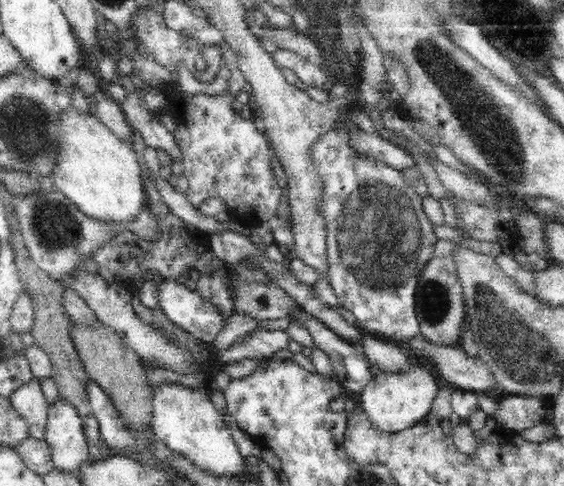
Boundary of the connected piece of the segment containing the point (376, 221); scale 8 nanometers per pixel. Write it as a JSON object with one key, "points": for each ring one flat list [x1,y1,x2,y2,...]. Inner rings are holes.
{"points":[[330,131,328,134,324,135,324,137,320,139,320,143,314,147,314,160,316,160,316,166,318,166,318,170,320,170,320,174,322,174,322,182,324,182,324,200,326,200,324,214,326,214,326,220,328,220,327,263,330,263,330,268,328,268,326,281,328,281,330,287,334,289,339,304,354,315,356,326,364,332,376,334,377,336,392,336,395,341,400,341,400,339,406,340,410,336,420,336,422,335,419,329,420,325,418,324,416,314,414,314,413,289,418,268,433,254,434,240,437,237,433,231,432,222,422,213,417,193,404,183,397,168,382,165,381,163,372,163,366,159,356,157,347,148,345,142,347,135,346,133,338,134,334,131]]}

